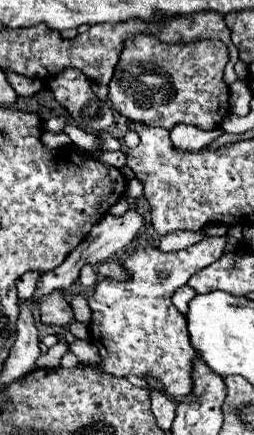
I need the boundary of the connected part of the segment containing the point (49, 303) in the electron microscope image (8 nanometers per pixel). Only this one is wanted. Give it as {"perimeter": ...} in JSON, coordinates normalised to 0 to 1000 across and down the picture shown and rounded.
{"perimeter":[[[209,669],[193,678],[177,678],[169,687],[154,687],[146,697],[154,706],[154,733],[177,747],[272,747],[287,738],[287,715],[272,706],[272,697],[248,687],[240,669]]]}

